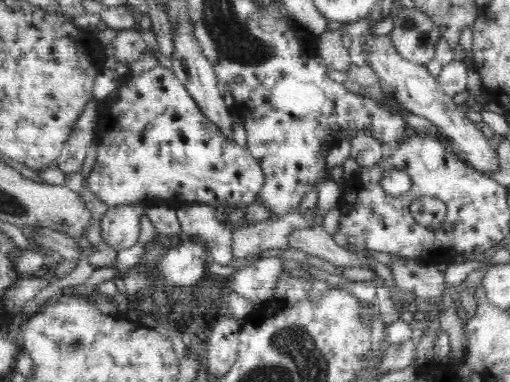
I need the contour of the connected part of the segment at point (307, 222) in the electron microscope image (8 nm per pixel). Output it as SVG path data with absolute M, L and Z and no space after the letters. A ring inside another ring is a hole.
M314 208L313 210L310 210L307 213L301 213L300 210L296 209L295 211L284 214L284 216L281 216L279 219L275 219L275 217L273 217L272 220L269 220L267 222L259 222L258 224L255 224L253 226L245 226L245 228L239 228L239 230L237 230L237 232L234 232L233 237L232 237L233 238L233 242L232 242L233 261L231 262L231 264L229 264L229 266L232 266L233 262L235 262L235 261L238 261L238 263L240 263L240 265L242 265L246 261L254 259L255 257L258 257L260 255L273 253L273 250L275 250L275 252L284 251L285 249L289 248L288 243L287 243L287 240L289 240L289 234L293 233L293 230L299 230L299 228L311 228L311 224L313 224L313 222L315 222L315 220L317 220L317 218L319 218L319 211L317 211L317 208Z

